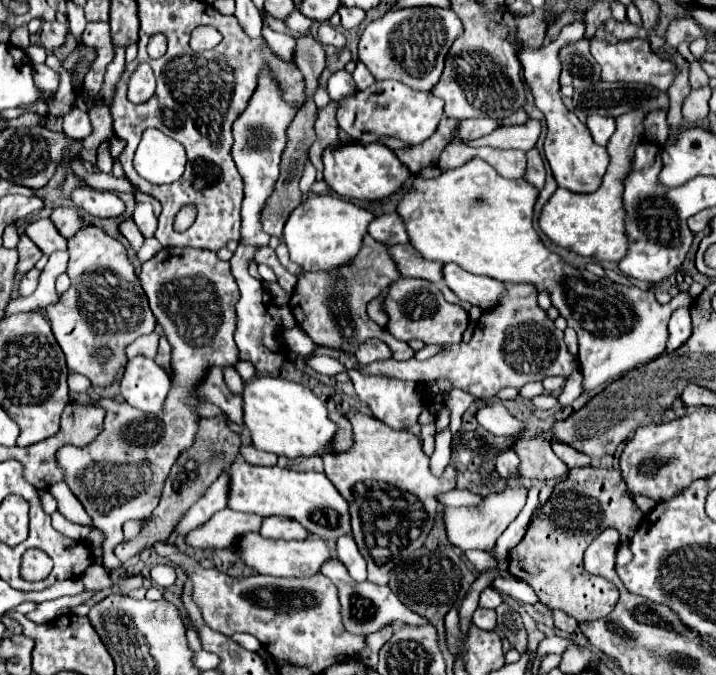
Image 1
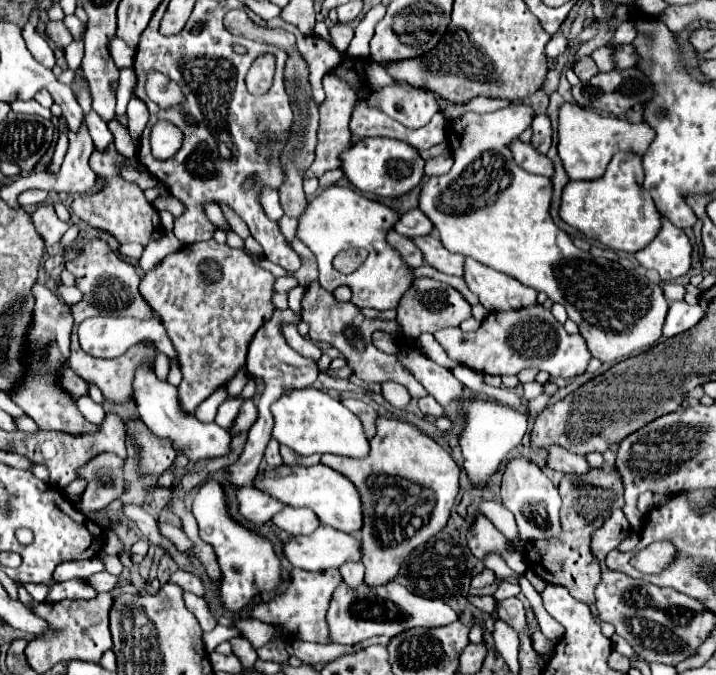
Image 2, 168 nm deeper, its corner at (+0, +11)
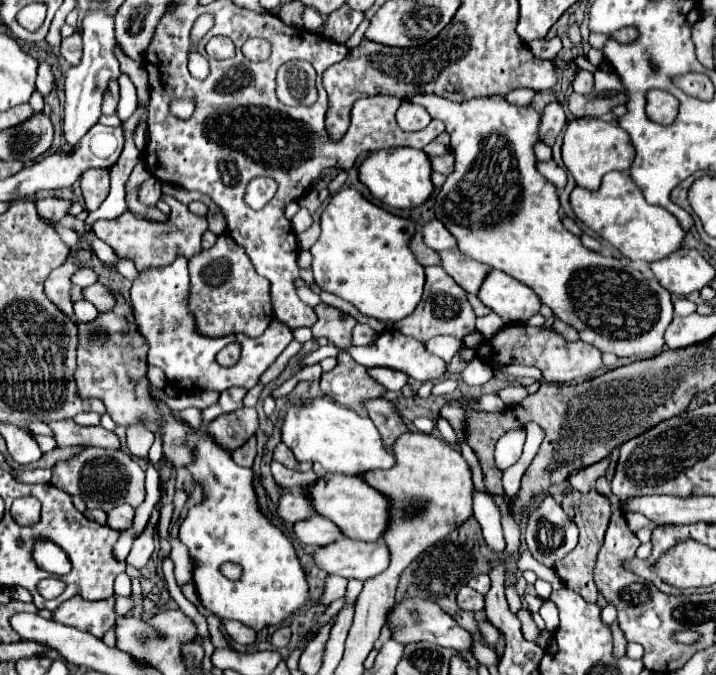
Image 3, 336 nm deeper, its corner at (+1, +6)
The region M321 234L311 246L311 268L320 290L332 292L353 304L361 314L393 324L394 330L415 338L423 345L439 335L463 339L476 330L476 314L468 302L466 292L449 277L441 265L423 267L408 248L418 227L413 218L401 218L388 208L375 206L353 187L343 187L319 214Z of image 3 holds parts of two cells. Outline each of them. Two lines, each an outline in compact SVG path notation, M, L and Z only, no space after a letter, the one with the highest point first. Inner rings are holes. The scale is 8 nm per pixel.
M346 186L333 195L318 220L321 234L309 253L314 280L320 290L340 296L353 304L361 314L383 322L394 324L414 312L423 294L426 274L408 248L410 238L418 230L413 218L401 218L395 212L389 212L388 208L375 206L356 189Z
M441 265L424 267L424 272L426 282L420 302L412 314L394 323L393 329L419 340L423 345L439 335L449 335L461 340L470 332L473 333L476 330L476 314L467 300L465 290L449 277Z

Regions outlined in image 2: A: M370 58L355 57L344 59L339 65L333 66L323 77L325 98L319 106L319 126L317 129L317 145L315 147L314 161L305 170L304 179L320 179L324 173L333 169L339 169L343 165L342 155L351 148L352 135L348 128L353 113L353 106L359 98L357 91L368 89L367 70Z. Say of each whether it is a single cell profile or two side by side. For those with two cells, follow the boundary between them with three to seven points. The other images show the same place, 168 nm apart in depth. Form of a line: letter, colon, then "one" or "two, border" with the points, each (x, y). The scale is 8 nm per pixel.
A: one

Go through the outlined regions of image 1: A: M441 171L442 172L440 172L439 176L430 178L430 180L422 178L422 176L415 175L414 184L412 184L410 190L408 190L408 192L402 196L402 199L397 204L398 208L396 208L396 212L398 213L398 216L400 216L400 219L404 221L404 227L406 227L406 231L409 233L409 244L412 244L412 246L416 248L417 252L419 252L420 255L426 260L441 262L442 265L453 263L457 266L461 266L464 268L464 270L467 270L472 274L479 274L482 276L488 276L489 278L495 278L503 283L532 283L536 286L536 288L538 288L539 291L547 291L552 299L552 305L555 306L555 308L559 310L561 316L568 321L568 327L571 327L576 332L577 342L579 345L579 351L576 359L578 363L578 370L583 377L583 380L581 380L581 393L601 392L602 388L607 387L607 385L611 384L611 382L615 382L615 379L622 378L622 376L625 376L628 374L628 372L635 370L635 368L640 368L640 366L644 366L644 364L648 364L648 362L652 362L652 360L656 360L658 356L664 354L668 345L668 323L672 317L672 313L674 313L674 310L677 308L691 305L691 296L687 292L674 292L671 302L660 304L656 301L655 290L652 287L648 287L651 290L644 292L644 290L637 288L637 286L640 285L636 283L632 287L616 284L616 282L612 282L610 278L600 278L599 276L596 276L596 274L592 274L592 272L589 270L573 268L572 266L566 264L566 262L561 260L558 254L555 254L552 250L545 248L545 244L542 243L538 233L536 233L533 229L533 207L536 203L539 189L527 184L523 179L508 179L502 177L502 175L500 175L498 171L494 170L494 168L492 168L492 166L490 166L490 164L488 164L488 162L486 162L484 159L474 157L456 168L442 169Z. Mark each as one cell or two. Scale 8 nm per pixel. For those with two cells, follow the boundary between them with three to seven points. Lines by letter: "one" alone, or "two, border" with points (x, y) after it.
A: one

